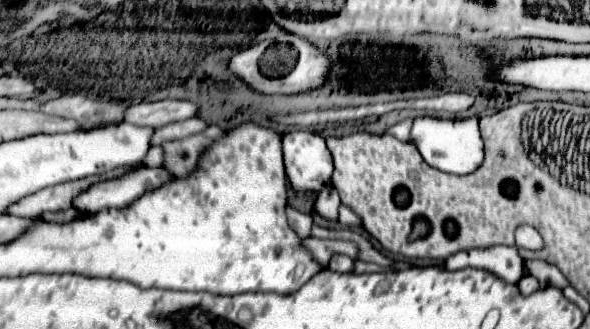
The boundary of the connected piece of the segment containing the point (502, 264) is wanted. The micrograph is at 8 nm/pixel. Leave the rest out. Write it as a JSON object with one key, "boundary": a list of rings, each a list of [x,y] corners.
{"boundary":[[[489,246],[489,248],[473,248],[463,250],[447,258],[447,270],[461,268],[481,268],[501,276],[505,282],[517,284],[523,276],[523,258],[519,256],[515,246]]]}

